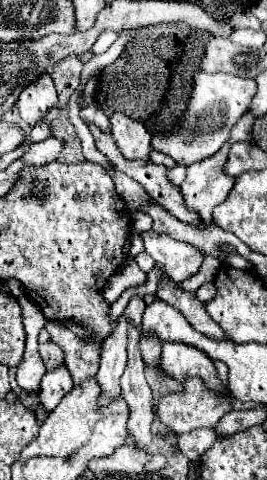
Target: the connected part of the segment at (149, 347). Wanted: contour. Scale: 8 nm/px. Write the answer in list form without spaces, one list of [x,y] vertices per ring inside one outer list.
[[[142,336],[140,338],[140,350],[142,350],[142,358],[144,362],[156,366],[156,372],[160,372],[160,366],[158,366],[158,358],[160,358],[160,348],[162,348],[162,342],[156,338],[156,336]]]

